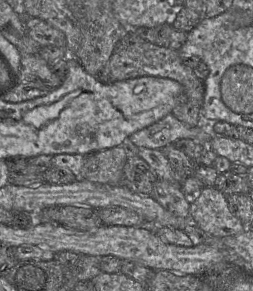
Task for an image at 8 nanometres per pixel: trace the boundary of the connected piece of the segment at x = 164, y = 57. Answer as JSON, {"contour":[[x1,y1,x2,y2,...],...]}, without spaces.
{"contour":[[128,31,117,42,110,58,97,77,103,83,113,83,143,76,168,78,178,82,183,86,186,99,201,108,204,95,203,82,192,68,182,63,178,52,169,47,154,45,140,38,133,31]]}

